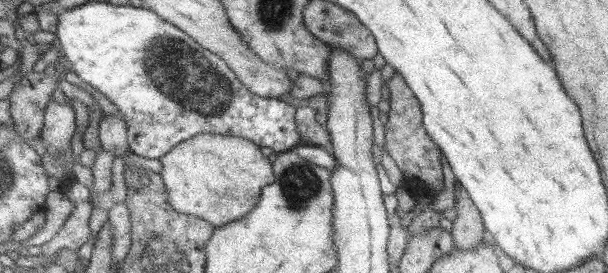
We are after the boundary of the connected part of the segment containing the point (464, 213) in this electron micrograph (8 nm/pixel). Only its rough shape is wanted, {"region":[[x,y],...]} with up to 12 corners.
{"region":[[456,184],[454,247],[475,250],[486,231],[481,213]]}

